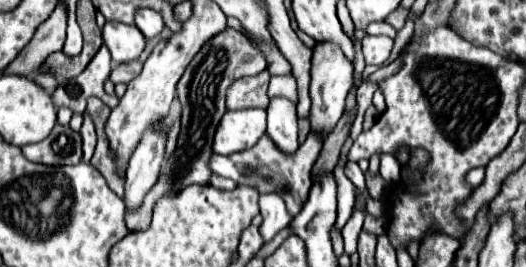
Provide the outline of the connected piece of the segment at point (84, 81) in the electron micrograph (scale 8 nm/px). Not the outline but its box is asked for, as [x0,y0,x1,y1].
[52,46,118,114]

